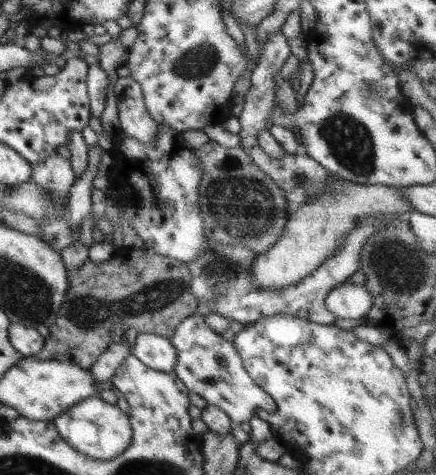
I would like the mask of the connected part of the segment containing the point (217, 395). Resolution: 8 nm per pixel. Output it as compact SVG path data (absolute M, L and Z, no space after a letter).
M193 313L183 318L169 339L177 350L174 374L190 392L201 395L208 404L222 409L229 416L231 423L246 426L251 417L255 416L255 409L275 409L274 399L245 371L233 343L226 341L219 332L209 328L203 315Z

